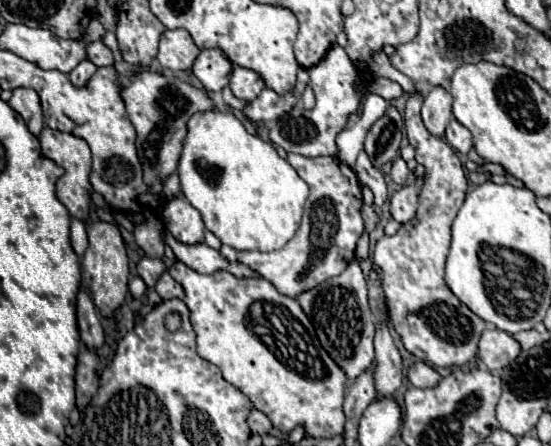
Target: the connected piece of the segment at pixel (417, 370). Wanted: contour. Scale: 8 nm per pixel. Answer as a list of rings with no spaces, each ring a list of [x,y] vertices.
[[[423,361],[413,363],[407,377],[415,387],[435,387],[439,383],[439,379],[441,379],[441,375],[431,365],[427,365]]]

